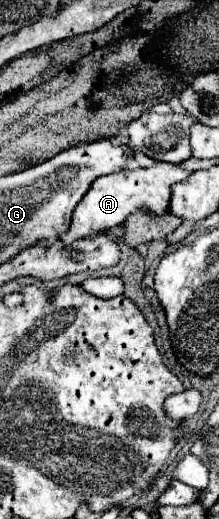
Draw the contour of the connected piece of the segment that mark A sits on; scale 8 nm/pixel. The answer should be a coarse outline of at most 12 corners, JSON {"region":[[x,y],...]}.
{"region":[[158,162],[96,178],[76,206],[70,246],[138,210],[166,214],[190,170]]}

